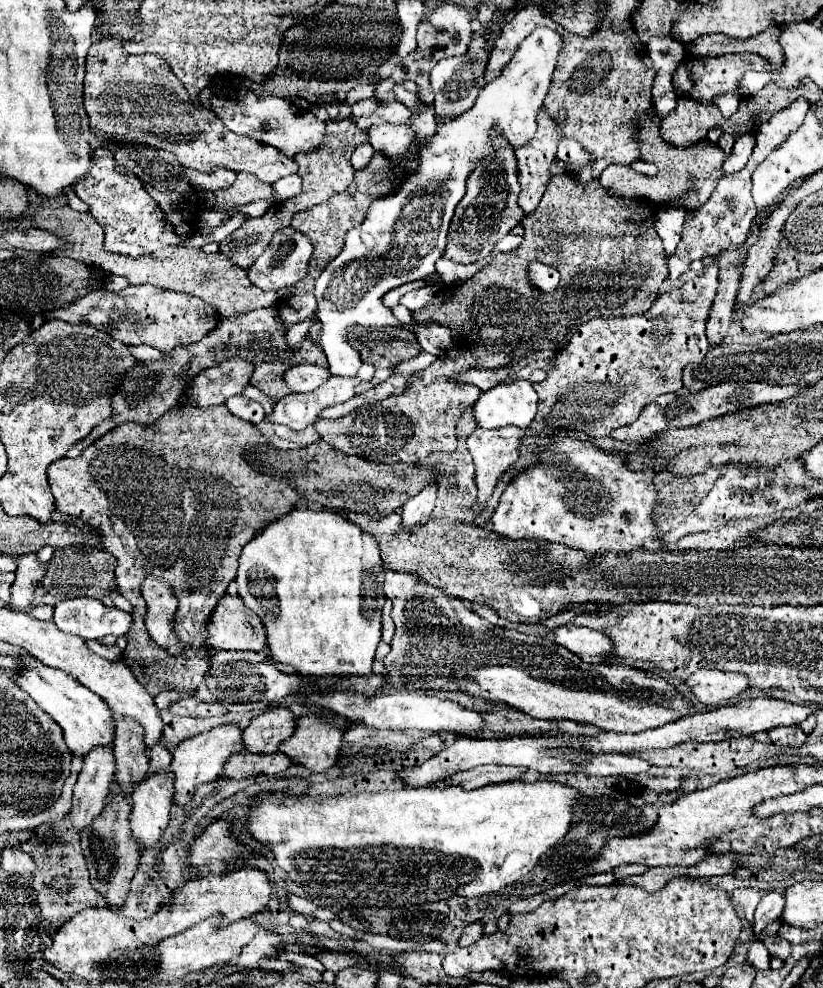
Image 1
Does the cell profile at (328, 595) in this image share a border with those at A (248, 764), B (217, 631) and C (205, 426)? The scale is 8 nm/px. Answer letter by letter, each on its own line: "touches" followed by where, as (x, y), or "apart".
A: apart
B: touches (258, 616)
C: touches (254, 536)

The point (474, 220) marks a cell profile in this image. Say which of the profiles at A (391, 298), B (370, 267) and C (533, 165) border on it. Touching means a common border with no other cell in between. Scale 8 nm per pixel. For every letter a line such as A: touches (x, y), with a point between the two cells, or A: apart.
A: apart
B: touches (468, 179)
C: touches (518, 184)

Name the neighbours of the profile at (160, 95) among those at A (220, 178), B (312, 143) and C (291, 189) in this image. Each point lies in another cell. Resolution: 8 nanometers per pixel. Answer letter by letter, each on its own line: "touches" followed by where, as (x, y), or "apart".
A: touches (211, 170)
B: touches (249, 136)
C: touches (283, 177)

